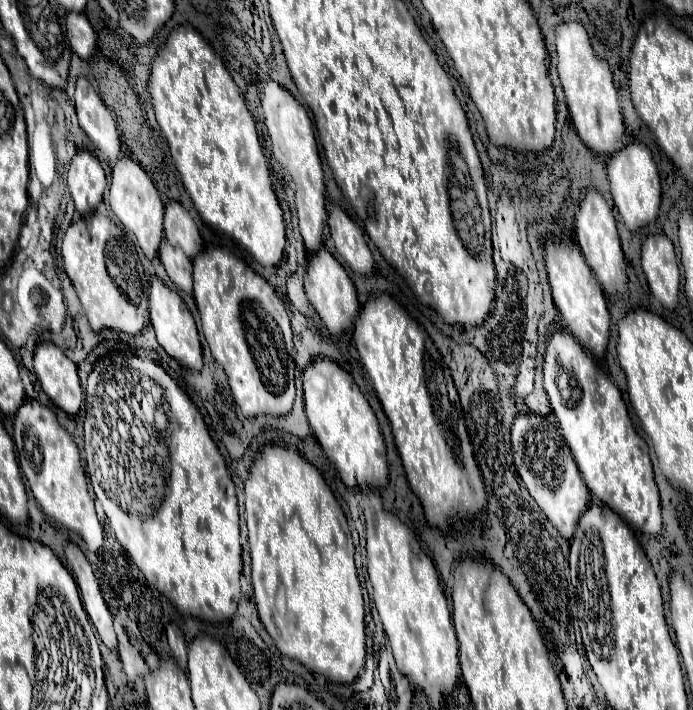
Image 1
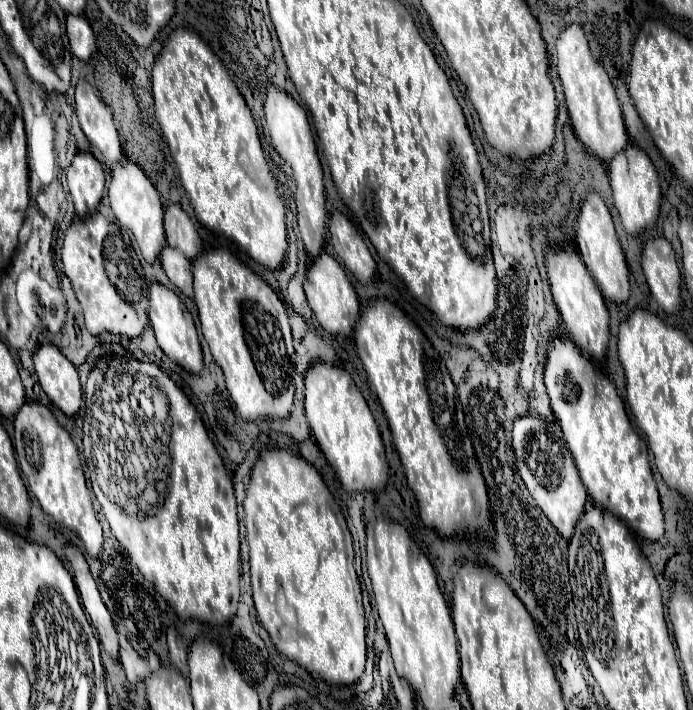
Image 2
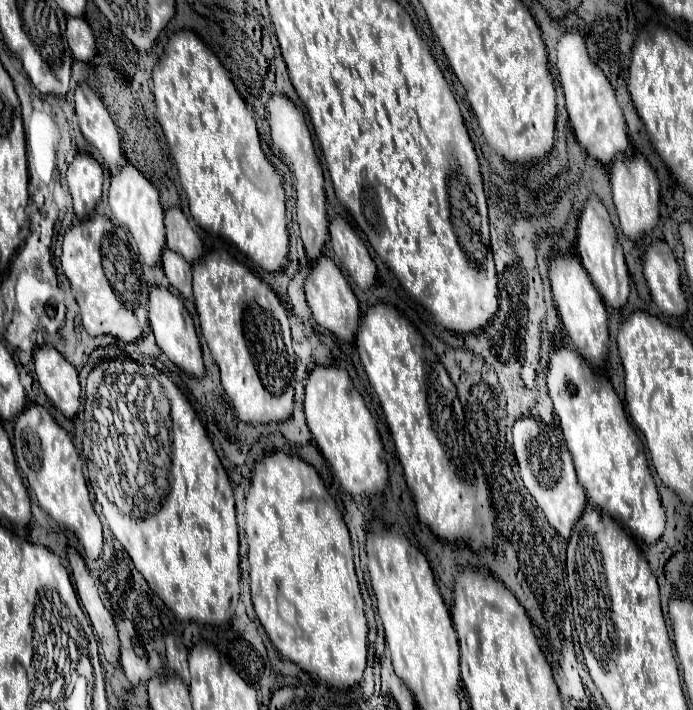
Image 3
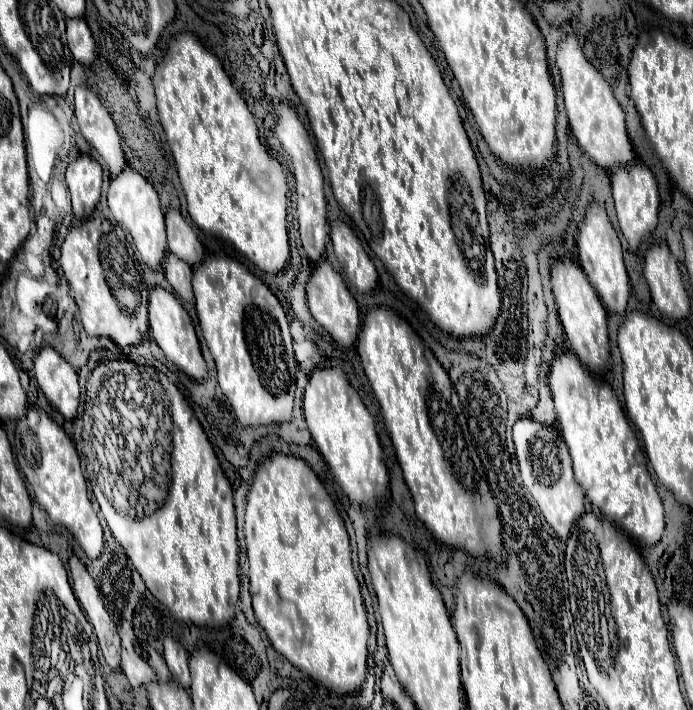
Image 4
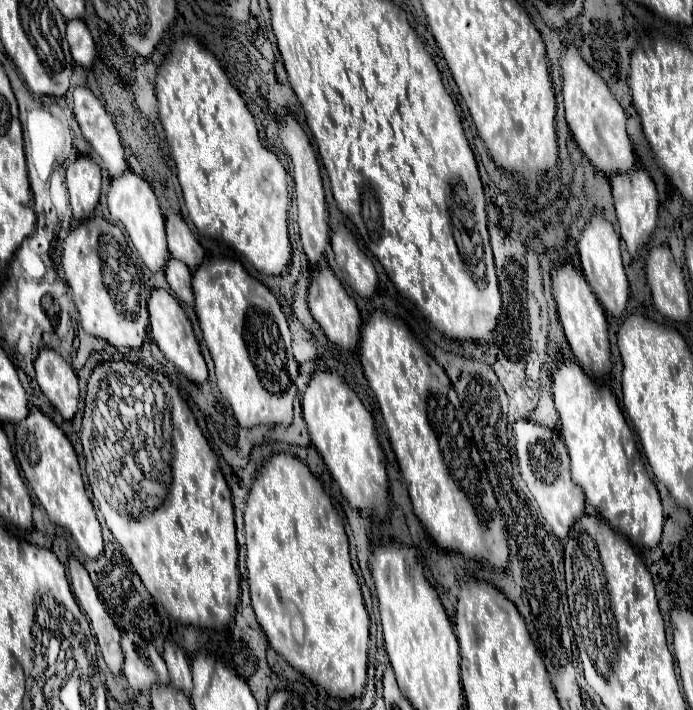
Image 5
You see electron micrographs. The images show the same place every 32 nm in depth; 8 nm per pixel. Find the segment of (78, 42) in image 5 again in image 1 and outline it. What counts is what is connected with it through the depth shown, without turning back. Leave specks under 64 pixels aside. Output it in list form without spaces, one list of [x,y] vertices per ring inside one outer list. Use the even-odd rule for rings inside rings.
[[[70,12],[66,16],[66,34],[72,46],[72,52],[78,54],[82,60],[88,60],[96,46],[96,34],[84,14]]]

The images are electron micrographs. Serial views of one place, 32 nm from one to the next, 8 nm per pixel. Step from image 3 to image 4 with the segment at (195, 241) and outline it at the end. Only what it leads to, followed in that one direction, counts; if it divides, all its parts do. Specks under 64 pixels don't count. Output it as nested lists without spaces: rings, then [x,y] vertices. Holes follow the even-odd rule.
[[[170,210],[166,214],[166,232],[168,232],[168,250],[174,256],[178,256],[190,266],[200,264],[204,256],[204,248],[196,238],[194,230],[190,228],[190,224],[184,220],[184,216],[178,210]]]

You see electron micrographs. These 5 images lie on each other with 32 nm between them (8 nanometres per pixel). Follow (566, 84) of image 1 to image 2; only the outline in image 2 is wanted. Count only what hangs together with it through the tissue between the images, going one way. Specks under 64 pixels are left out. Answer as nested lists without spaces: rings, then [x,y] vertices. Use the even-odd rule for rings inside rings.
[[[578,24],[566,26],[560,32],[556,50],[558,50],[556,68],[558,68],[558,76],[562,80],[562,88],[566,94],[566,108],[570,114],[574,134],[590,154],[608,162],[630,144],[626,126],[624,126],[624,118],[622,118],[622,110],[620,110],[620,104],[616,98],[616,90],[614,90],[606,70],[602,68],[602,64],[598,64],[592,58],[584,30]]]

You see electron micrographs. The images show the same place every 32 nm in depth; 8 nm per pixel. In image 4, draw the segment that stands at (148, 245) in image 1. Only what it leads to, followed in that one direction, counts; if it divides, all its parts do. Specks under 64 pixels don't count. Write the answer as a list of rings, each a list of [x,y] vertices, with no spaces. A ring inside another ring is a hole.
[[[130,166],[118,174],[116,178],[112,178],[110,188],[108,188],[108,208],[114,216],[114,220],[130,232],[138,252],[142,254],[142,260],[146,262],[148,268],[152,270],[160,270],[164,256],[168,252],[166,248],[166,230],[164,230],[164,214],[160,210],[160,200],[156,190],[152,188],[150,182],[146,182],[136,170],[132,170]]]

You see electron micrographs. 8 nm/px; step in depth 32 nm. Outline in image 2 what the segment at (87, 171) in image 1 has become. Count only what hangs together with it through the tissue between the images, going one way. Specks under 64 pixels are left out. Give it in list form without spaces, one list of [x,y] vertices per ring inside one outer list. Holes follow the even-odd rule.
[[[78,152],[66,172],[74,208],[80,218],[92,214],[104,192],[104,170],[90,152]]]

